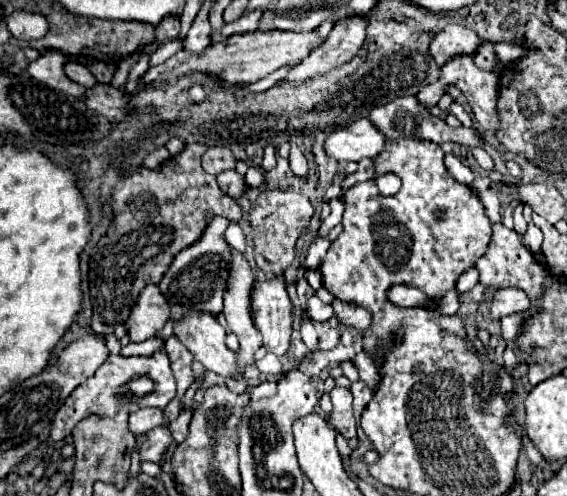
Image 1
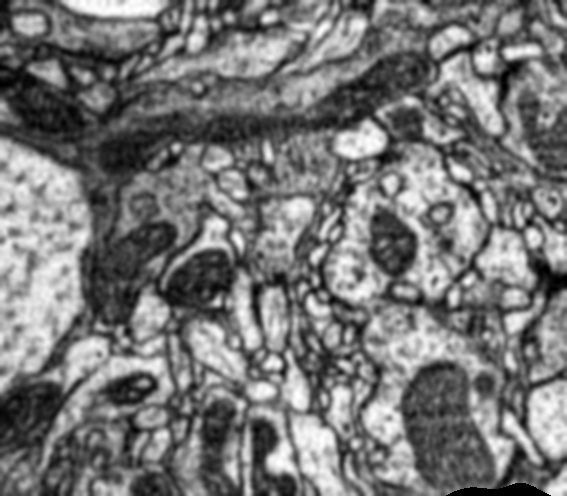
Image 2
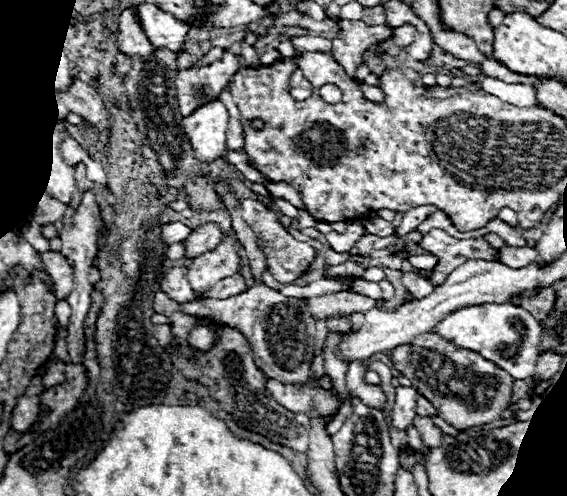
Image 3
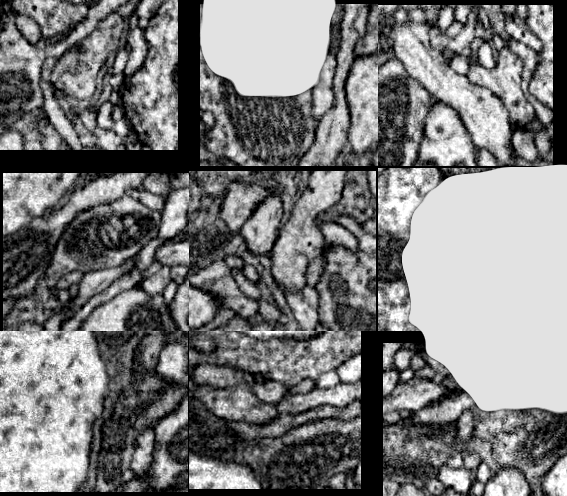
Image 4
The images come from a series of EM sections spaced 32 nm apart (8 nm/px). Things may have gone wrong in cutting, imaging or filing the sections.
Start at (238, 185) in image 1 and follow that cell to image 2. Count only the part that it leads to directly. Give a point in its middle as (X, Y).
(233, 181)

